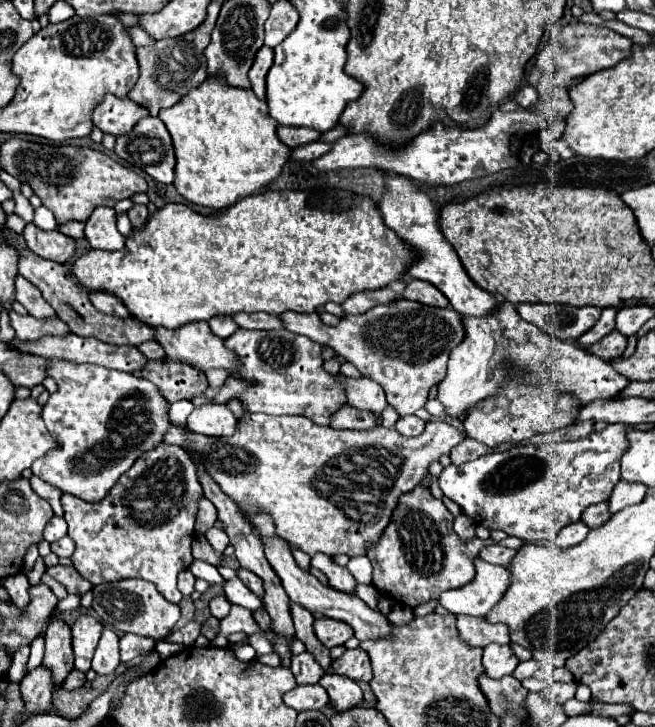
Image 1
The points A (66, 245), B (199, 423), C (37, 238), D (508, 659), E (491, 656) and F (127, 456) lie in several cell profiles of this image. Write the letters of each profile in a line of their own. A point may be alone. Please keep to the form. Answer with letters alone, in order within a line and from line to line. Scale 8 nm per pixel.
A C
B
D E
F

